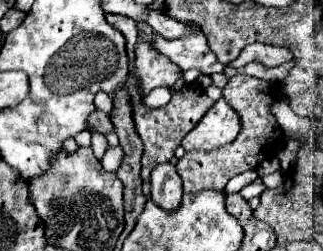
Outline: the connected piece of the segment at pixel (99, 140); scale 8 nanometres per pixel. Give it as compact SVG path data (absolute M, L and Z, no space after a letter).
M98 132L92 133L91 148L93 150L95 157L98 160L101 160L108 148L108 142L106 140L105 135Z

